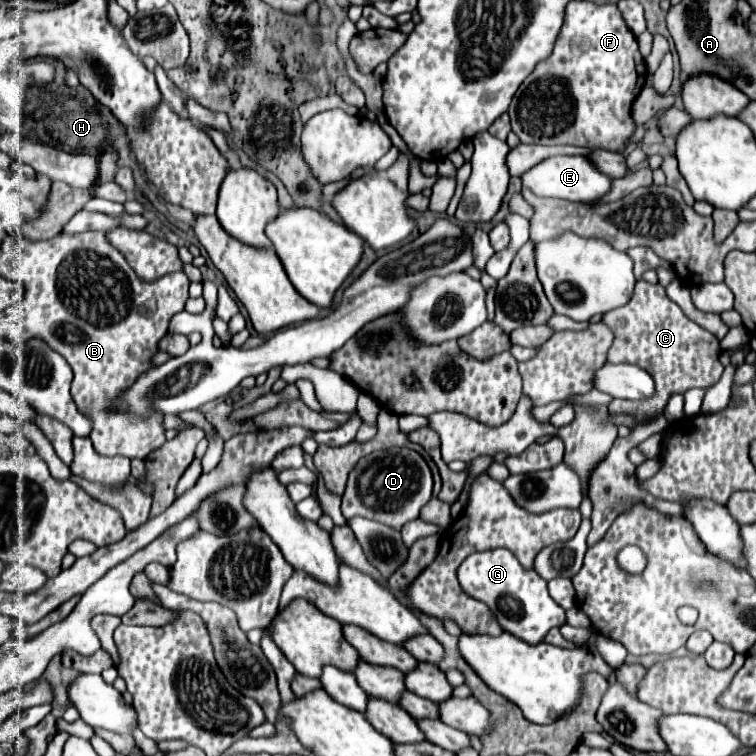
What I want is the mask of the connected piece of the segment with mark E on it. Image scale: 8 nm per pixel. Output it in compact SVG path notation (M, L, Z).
M550 157L522 175L522 185L538 197L554 197L580 203L596 203L612 189L612 177L604 175L588 157Z

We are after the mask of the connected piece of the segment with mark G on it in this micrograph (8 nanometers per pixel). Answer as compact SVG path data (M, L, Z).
M510 549L472 553L458 569L462 589L488 605L500 627L526 643L540 643L552 627L566 623L566 611L550 597L548 583L534 571L520 565Z

